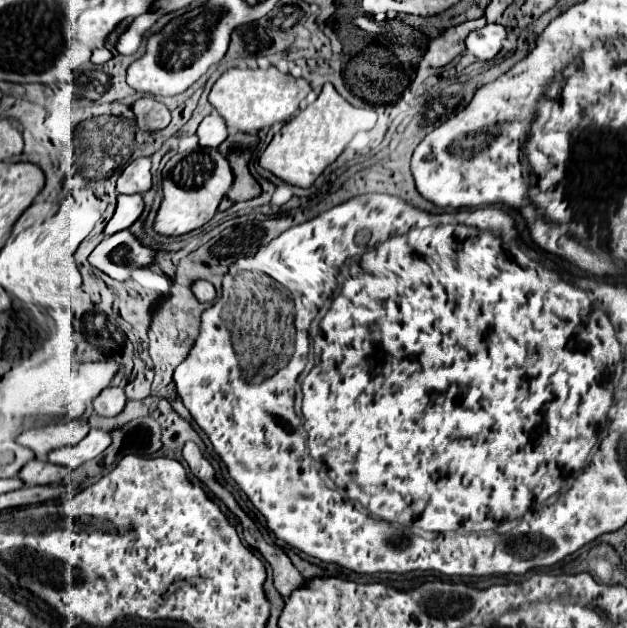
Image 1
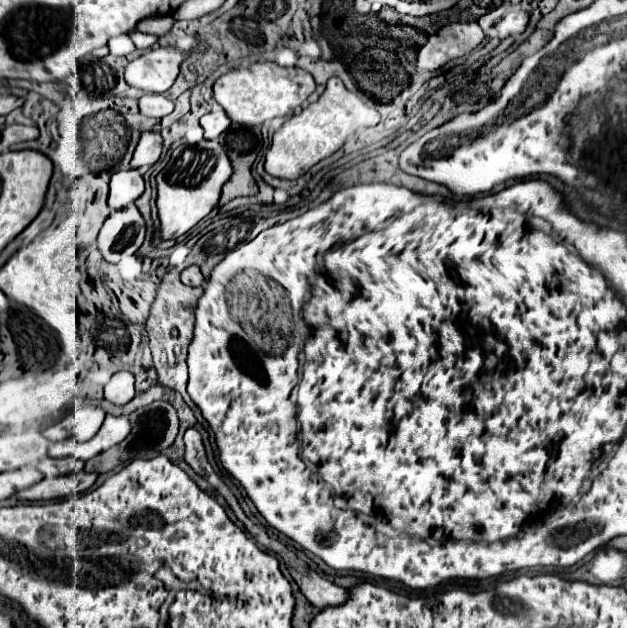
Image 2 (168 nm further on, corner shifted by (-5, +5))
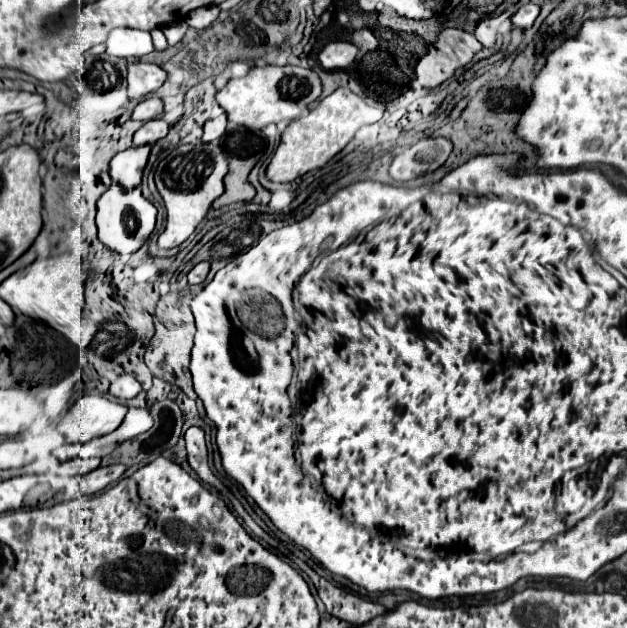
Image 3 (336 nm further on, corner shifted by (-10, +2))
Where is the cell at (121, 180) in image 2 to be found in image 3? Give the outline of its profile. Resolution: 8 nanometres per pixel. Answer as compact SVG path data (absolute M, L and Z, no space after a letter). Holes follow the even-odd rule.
M136 145L116 153L110 161L110 177L124 187L138 187L150 155L150 145Z

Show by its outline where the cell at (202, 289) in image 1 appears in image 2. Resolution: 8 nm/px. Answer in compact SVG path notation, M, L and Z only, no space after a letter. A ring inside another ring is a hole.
M197 266L185 268L183 274L181 274L181 280L183 280L183 284L187 284L187 286L203 286L203 284L205 284L205 276L201 274L201 270L199 270Z

